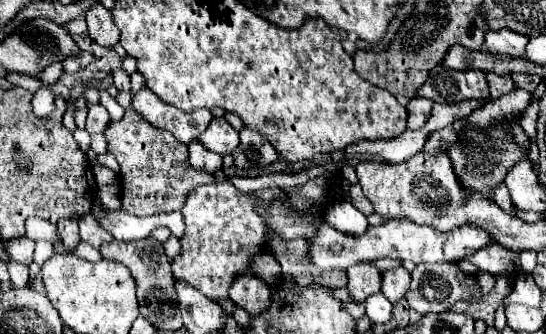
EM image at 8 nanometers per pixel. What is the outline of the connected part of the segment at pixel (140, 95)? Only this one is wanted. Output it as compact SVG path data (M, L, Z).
M142 88L132 96L132 108L140 116L144 116L144 120L148 120L152 126L172 132L174 138L184 144L196 140L212 120L212 114L208 110L182 112L176 106L162 102L148 88Z

